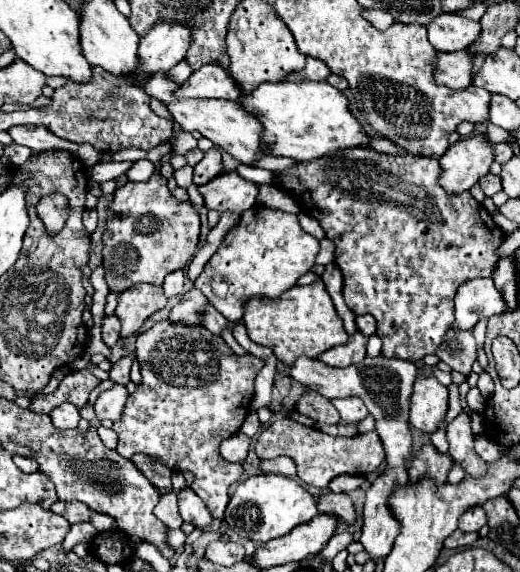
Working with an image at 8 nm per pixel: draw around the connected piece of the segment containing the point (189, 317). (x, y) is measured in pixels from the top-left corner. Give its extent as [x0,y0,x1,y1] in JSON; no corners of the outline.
[169,288,209,326]

